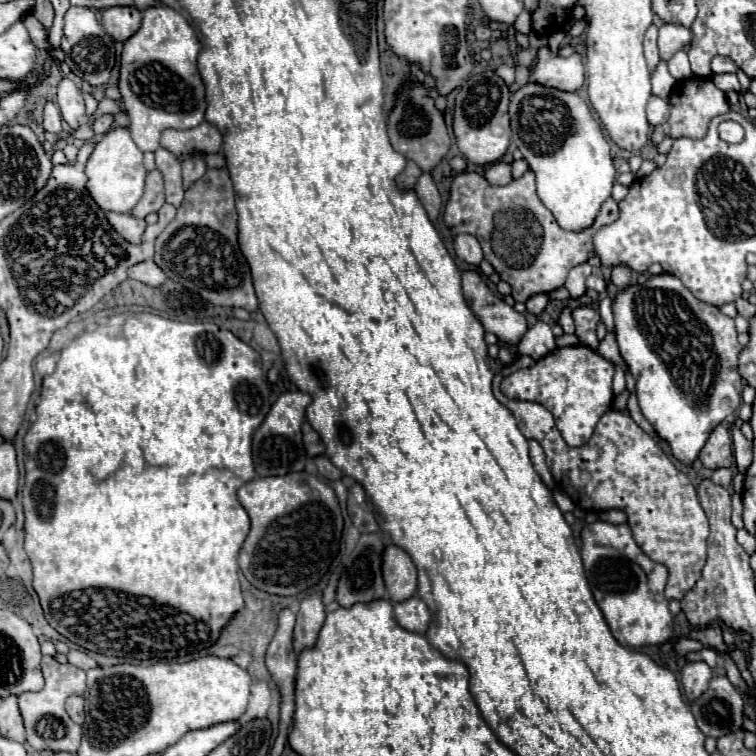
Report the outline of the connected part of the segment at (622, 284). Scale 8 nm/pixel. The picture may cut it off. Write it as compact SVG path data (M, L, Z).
M618 264L612 268L612 282L618 286L618 288L626 288L630 284L630 276L632 276L632 270L624 264Z

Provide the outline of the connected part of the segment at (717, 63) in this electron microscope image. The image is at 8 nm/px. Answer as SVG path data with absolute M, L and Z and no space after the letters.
M714 56L712 58L712 72L716 74L724 74L724 72L736 72L736 64L724 56Z

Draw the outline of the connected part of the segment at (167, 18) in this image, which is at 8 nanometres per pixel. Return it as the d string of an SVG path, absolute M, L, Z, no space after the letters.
M150 6L144 12L142 26L124 42L120 60L122 106L130 118L130 134L142 152L156 152L160 134L166 128L188 130L204 120L206 100L202 78L196 76L196 58L200 42L182 14L168 6Z

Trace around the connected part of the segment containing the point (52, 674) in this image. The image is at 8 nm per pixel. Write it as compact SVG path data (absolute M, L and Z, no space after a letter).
M42 656L42 672L44 672L44 680L46 686L44 690L36 692L36 694L20 694L18 696L18 706L20 706L20 714L26 726L26 740L34 750L66 750L76 754L78 746L80 746L80 738L82 738L82 726L74 724L70 720L70 716L66 714L64 702L68 696L78 694L82 696L86 690L86 674L84 670L72 666L72 664L60 664L56 662L52 656Z

